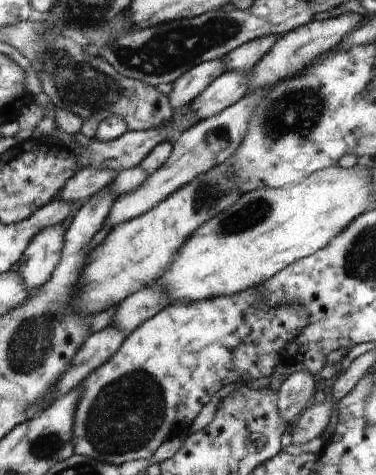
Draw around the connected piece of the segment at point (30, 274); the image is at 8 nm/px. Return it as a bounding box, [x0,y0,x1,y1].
[19,222,64,292]

